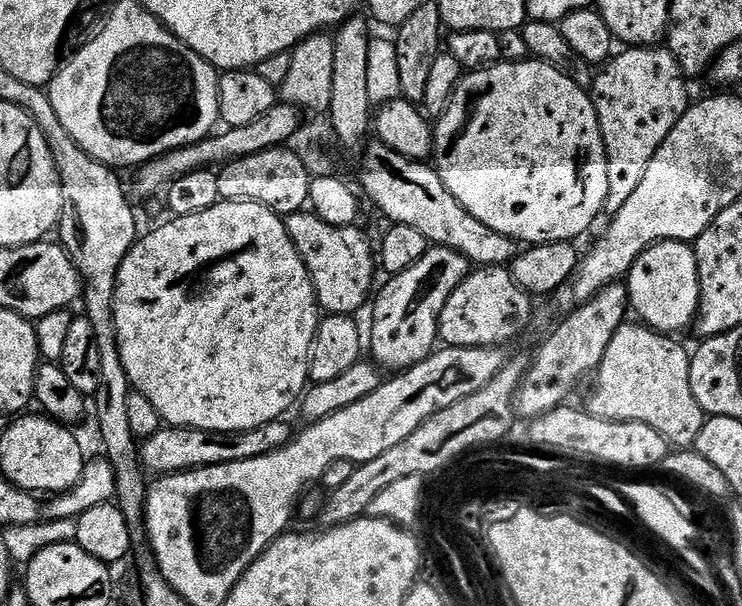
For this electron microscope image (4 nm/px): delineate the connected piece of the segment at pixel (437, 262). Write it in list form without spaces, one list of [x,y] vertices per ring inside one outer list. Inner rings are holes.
[[[434,246],[410,270],[391,277],[372,312],[371,359],[384,370],[407,370],[427,360],[438,344],[442,310],[469,271],[469,260],[462,253]]]

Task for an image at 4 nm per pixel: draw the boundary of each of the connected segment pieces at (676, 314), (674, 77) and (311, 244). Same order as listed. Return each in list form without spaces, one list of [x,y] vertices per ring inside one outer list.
[[[683,240],[652,244],[628,272],[626,287],[631,311],[637,312],[647,327],[661,334],[677,334],[691,324],[693,327],[700,310],[700,275],[695,247]]]
[[[653,46],[650,48],[629,47],[624,53],[617,53],[599,72],[601,72],[593,88],[590,88],[592,105],[598,114],[598,126],[602,130],[602,138],[606,146],[606,158],[608,159],[608,177],[610,186],[608,187],[608,197],[604,203],[604,212],[614,214],[626,206],[630,199],[630,194],[638,190],[638,185],[642,183],[642,178],[646,178],[646,166],[658,154],[658,148],[678,126],[682,114],[690,107],[688,100],[688,78],[681,70],[677,60],[671,51],[664,46]]]
[[[311,210],[293,212],[287,217],[286,223],[290,238],[304,259],[308,273],[312,275],[321,309],[334,316],[356,314],[367,302],[368,291],[372,288],[372,275],[378,272],[374,244],[359,232],[359,227],[330,226]]]

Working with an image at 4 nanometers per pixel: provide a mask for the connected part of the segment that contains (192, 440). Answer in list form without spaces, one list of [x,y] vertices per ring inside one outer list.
[[[284,420],[272,421],[245,432],[207,432],[197,428],[161,427],[159,432],[139,445],[139,461],[150,473],[175,474],[190,472],[194,468],[222,466],[230,462],[246,462],[250,458],[262,458],[291,443],[292,433]]]

